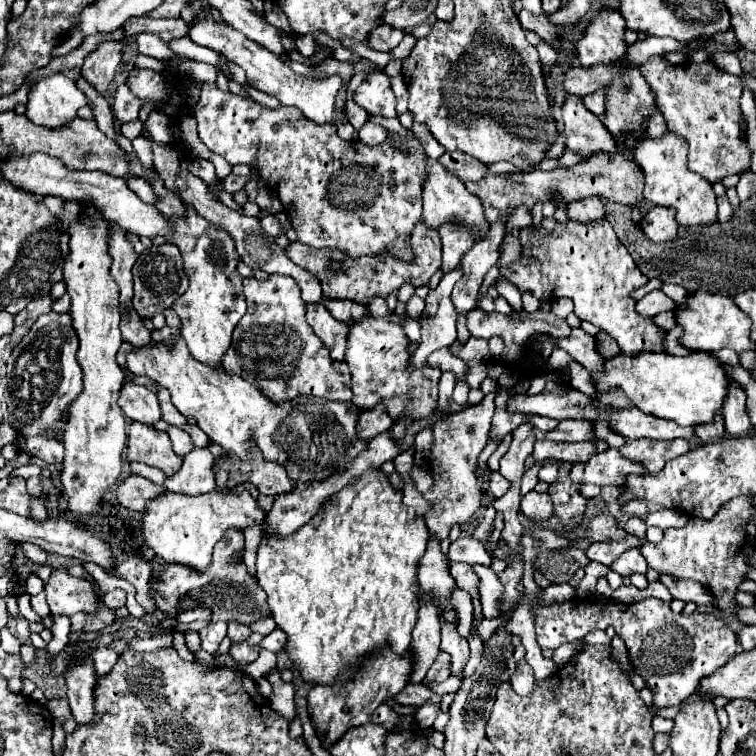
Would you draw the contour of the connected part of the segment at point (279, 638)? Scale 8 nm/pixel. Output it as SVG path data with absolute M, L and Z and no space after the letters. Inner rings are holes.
M276 628L274 632L270 632L268 636L262 638L260 648L262 648L262 650L270 650L270 652L280 652L284 642L286 642L286 634L284 634L280 628Z

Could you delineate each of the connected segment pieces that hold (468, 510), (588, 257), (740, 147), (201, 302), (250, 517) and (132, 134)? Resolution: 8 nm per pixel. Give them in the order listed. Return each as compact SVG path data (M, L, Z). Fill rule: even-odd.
M494 392L486 394L484 400L476 406L468 406L462 412L452 414L448 420L440 420L434 426L434 444L432 444L432 474L434 488L426 492L428 500L434 504L434 512L426 516L426 526L430 532L446 538L452 524L462 524L470 520L480 508L480 486L476 480L476 460L482 448L488 442L490 420L494 416Z
M608 220L594 224L556 224L554 232L544 228L522 228L522 258L500 270L504 278L518 286L520 292L530 290L536 298L554 300L560 296L572 298L576 316L592 322L600 330L610 332L628 356L642 352L666 352L666 332L654 324L652 318L640 316L632 292L648 282L628 254L626 246L618 240Z
M664 58L642 64L640 72L650 84L668 128L688 144L688 166L692 172L704 176L708 182L718 182L726 176L750 170L752 150L748 148L748 138L740 126L740 76L728 74L712 62L684 62L670 66Z
M186 204L186 208L188 212L184 218L170 218L174 224L174 240L154 240L154 244L172 242L180 248L190 286L172 308L182 320L182 338L186 340L194 360L222 370L222 358L232 344L232 332L246 314L246 296L242 290L244 278L236 272L240 256L236 254L230 234L214 228L206 218L194 214L190 204Z
M214 490L200 496L166 492L162 498L156 498L146 506L142 518L142 534L154 554L160 556L166 564L182 564L194 568L198 574L204 574L212 564L214 544L222 540L226 530L234 528L244 532L248 526L260 524L264 518L266 512L260 508L258 500L250 496L250 492L224 494Z
M140 120L126 122L126 124L122 124L122 128L120 128L122 136L126 136L126 138L130 138L130 140L134 140L136 136L140 136L140 130L142 130L142 122L140 122Z

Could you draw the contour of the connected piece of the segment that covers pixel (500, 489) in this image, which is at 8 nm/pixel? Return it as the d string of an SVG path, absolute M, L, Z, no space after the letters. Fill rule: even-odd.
M490 472L490 494L494 498L504 496L508 488L510 488L510 482L500 472Z

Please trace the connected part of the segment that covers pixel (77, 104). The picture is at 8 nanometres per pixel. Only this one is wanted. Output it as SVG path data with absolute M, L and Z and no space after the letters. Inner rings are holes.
M54 74L40 78L28 94L26 116L38 126L62 128L76 118L76 112L88 104L86 94L74 80Z

